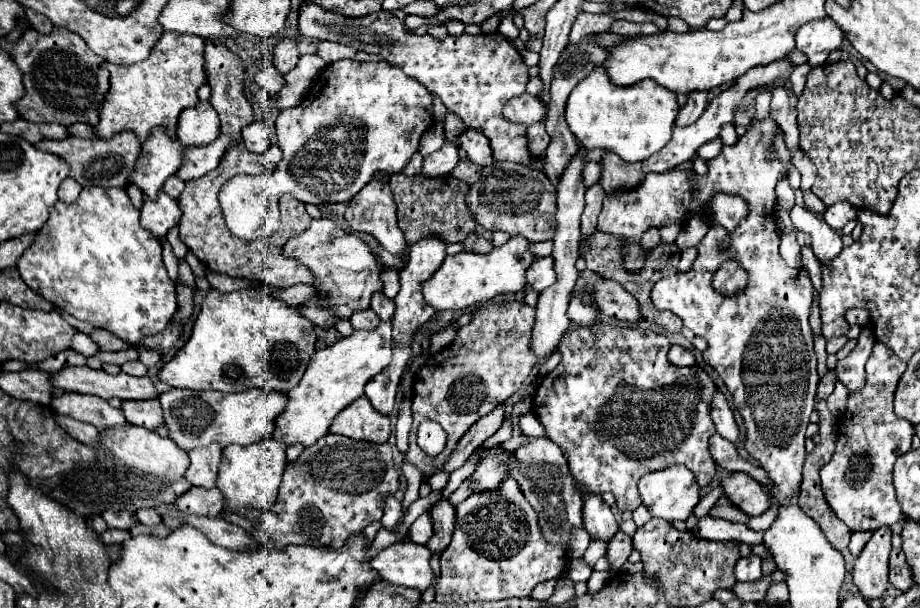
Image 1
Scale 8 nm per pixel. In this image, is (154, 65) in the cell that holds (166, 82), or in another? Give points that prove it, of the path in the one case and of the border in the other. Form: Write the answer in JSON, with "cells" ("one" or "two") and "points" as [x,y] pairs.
{"cells":"one","points":[[161,75]]}

